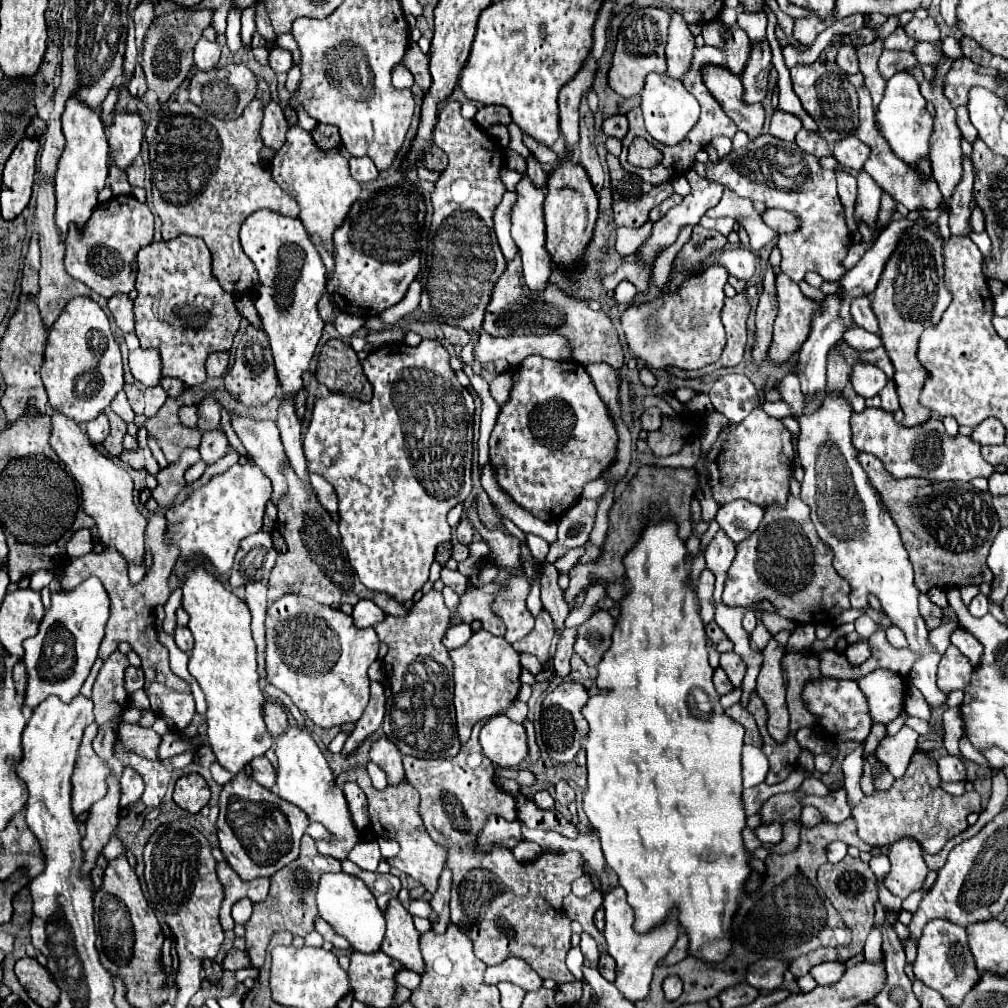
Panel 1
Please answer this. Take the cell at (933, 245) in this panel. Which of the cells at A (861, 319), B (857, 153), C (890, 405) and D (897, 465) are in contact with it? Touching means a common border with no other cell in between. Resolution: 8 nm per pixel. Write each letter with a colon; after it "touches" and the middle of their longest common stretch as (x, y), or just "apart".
A: touches (875, 315)
B: apart
C: touches (896, 392)
D: touches (916, 426)

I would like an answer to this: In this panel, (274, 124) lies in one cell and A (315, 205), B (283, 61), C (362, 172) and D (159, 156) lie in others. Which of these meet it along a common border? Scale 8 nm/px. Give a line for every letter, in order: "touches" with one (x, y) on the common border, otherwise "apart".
A: touches (285, 139)
B: apart
C: apart
D: touches (261, 126)

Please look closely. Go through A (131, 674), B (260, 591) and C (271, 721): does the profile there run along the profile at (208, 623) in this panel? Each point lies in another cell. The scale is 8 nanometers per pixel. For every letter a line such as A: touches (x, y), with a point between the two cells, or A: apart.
A: apart
B: touches (252, 637)
C: touches (264, 720)

